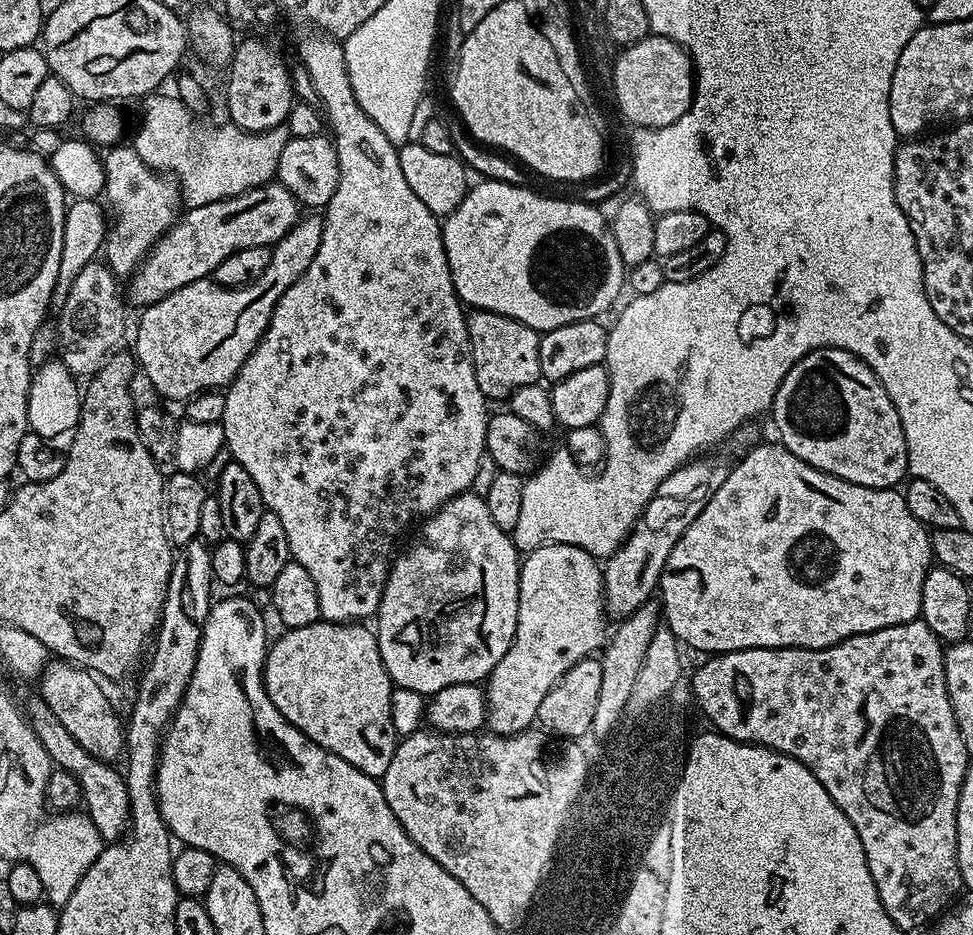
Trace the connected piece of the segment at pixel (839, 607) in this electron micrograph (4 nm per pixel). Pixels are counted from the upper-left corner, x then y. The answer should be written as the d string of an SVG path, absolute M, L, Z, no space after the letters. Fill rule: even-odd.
M761 442L756 447L747 449L741 456L744 457L736 465L734 463L731 465L726 482L722 482L722 486L718 486L718 494L714 494L714 498L710 498L710 502L706 502L702 514L698 514L698 518L694 518L694 522L690 522L686 534L682 534L682 538L678 538L674 550L670 550L670 558L666 562L664 572L660 575L658 600L662 605L662 620L667 628L676 635L676 639L681 645L687 646L689 644L690 647L697 648L700 652L708 652L704 654L737 652L738 650L746 650L747 648L829 648L851 636L866 634L874 630L882 630L886 626L894 626L902 622L910 622L920 616L922 582L926 580L929 568L933 567L934 559L929 529L925 528L922 522L918 522L918 518L914 518L914 514L910 514L910 506L906 506L906 498L903 491L896 488L867 488L866 486L858 486L854 482L846 482L834 474L823 472L806 462L802 462L802 458L795 456L790 449L784 447L779 442L773 442L773 444Z

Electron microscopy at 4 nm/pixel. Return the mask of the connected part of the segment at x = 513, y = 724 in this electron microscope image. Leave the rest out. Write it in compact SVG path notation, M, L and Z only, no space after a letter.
M542 544L534 551L527 553L520 562L518 622L516 623L516 633L512 639L510 650L506 650L502 662L498 662L498 666L494 666L494 670L488 675L486 681L486 695L488 698L487 727L498 736L510 736L513 732L529 731L536 720L538 706L542 706L542 698L546 698L546 694L550 694L550 690L560 681L562 674L566 674L566 670L570 670L578 662L595 657L597 653L603 649L606 643L606 632L604 636L604 620L606 621L606 613L604 610L604 573L601 565L598 563L597 557L590 555L589 552L582 550L578 546L570 546L569 544Z

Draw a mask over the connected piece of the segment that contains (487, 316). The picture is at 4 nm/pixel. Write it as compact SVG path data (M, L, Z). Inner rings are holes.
M476 310L468 316L468 337L474 362L474 378L478 378L478 390L482 390L482 394L489 401L495 402L500 399L503 401L511 396L514 390L527 384L535 384L541 379L540 359L538 358L541 333L536 332L530 326L514 318L506 318L502 314Z

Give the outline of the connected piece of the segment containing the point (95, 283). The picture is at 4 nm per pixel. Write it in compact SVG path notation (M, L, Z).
M95 260L77 269L72 282L64 308L56 316L58 338L63 350L60 359L74 377L90 378L96 375L110 355L115 353L115 347L124 334L124 300L118 294L115 273L103 261Z

